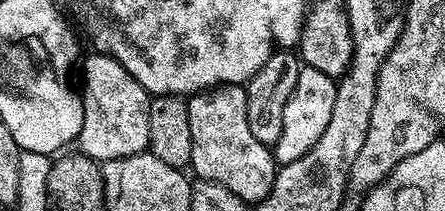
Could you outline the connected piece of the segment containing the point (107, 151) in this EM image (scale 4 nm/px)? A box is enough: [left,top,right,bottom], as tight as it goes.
[79,53,150,164]

